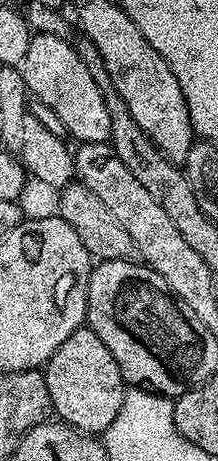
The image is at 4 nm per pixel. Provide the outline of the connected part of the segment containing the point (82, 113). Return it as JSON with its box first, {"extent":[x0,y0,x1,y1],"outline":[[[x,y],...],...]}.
{"extent":[22,33,110,143],"outline":[[[33,33],[30,48],[26,48],[22,73],[27,93],[49,105],[65,124],[67,133],[77,138],[77,143],[109,141],[110,112],[106,112],[104,97],[98,84],[94,84],[94,76],[90,76],[86,64],[82,64],[82,56],[78,56],[69,39]]]}

